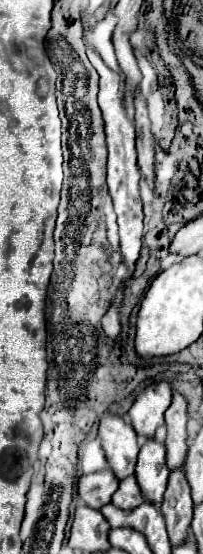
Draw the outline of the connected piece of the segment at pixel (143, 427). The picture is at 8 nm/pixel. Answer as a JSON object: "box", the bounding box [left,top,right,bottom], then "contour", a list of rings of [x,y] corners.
{"box":[129,384,173,438],"contour":[[[153,384],[145,388],[129,410],[131,426],[135,432],[145,438],[153,438],[155,430],[165,424],[163,414],[171,406],[171,398],[173,392],[169,384]]]}

